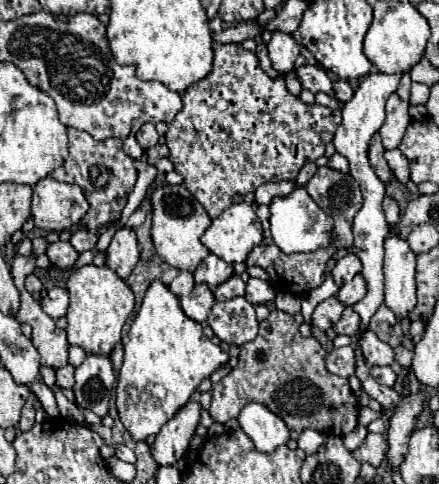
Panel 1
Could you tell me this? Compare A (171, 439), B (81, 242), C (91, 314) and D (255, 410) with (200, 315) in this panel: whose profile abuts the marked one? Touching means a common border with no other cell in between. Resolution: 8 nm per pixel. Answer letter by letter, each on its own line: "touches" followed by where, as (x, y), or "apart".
A: apart
B: apart
C: apart
D: apart

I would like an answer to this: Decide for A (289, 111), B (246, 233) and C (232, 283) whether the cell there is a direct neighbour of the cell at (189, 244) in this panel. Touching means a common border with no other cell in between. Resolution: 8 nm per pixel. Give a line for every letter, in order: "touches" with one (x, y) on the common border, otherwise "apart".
A: touches (197, 201)
B: touches (201, 240)
C: apart

